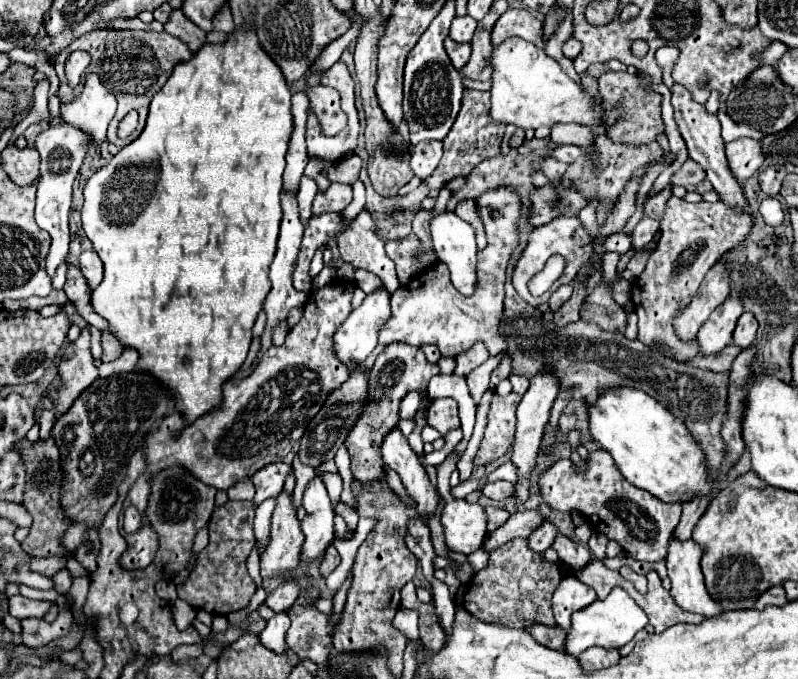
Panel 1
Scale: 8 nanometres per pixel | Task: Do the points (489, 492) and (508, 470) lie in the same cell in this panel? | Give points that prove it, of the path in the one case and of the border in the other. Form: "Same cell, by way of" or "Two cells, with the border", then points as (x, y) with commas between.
Two cells, with the border (487, 481), (495, 482), (505, 480), (513, 483)

